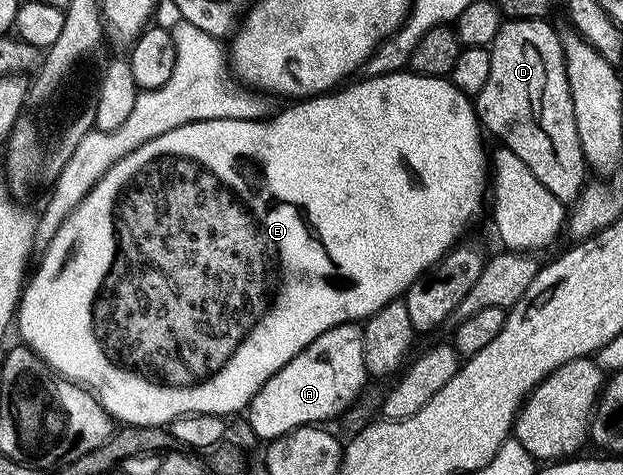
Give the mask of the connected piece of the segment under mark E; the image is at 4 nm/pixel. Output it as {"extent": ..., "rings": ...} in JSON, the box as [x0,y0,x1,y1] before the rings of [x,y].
{"extent":[16,72,488,428],"rings":[[[395,72],[366,76],[363,79],[363,82],[358,82],[355,86],[346,84],[333,92],[295,101],[293,104],[287,105],[290,107],[283,114],[278,114],[275,118],[268,119],[267,122],[264,122],[265,120],[250,121],[248,119],[204,119],[200,122],[187,122],[183,126],[172,128],[171,131],[148,140],[136,148],[134,152],[124,156],[123,159],[116,160],[108,168],[106,174],[87,192],[78,206],[60,224],[59,231],[52,236],[51,242],[41,251],[42,259],[38,262],[38,271],[35,274],[33,271],[29,275],[18,303],[16,324],[18,320],[19,336],[39,354],[37,357],[51,371],[61,374],[62,377],[68,378],[72,382],[77,382],[80,386],[85,386],[98,399],[100,405],[106,409],[115,423],[126,422],[122,424],[130,428],[142,428],[138,426],[162,426],[162,428],[166,428],[169,427],[171,422],[175,422],[177,418],[185,414],[231,416],[230,414],[236,413],[237,410],[245,411],[259,388],[272,375],[280,372],[280,368],[284,368],[284,364],[288,364],[288,360],[292,360],[292,356],[296,356],[304,347],[312,344],[312,340],[316,340],[316,336],[320,336],[337,326],[343,326],[346,322],[361,323],[363,320],[371,318],[380,308],[384,308],[384,304],[405,295],[416,279],[427,273],[430,267],[435,266],[448,251],[455,249],[456,243],[459,241],[457,238],[465,232],[466,225],[481,212],[482,197],[485,194],[487,197],[488,194],[488,150],[486,154],[486,146],[482,143],[484,130],[479,123],[478,115],[475,113],[475,103],[446,78],[429,78],[413,72]]]}

